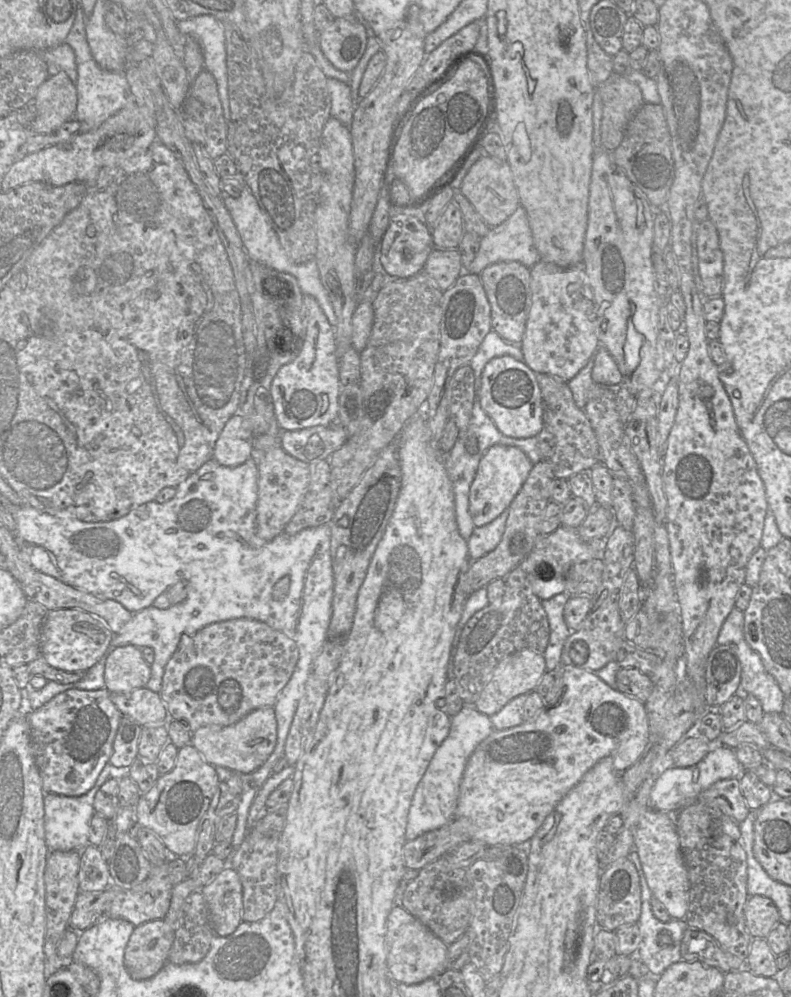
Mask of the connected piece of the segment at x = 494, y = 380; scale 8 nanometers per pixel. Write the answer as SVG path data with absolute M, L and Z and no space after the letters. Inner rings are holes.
M511 356L493 358L485 365L477 398L497 429L507 437L536 437L544 428L542 397L536 373Z

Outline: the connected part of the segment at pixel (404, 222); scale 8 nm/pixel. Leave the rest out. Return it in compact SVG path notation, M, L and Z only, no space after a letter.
M392 216L381 241L381 263L387 273L406 278L423 271L434 248L429 227L417 218Z

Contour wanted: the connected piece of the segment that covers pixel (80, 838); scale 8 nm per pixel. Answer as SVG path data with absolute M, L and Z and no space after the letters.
M107 762L99 774L94 786L81 796L63 796L48 793L44 797L44 829L45 841L49 852L81 851L89 844L90 821L95 813L93 803L99 788L111 778L112 765Z

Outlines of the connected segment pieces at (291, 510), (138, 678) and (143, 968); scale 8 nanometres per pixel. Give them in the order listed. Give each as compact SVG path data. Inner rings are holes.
M254 435L252 458L258 468L258 499L256 505L256 533L265 541L283 533L295 514L311 482L311 466L282 448L281 436Z
M124 645L112 649L105 661L105 689L113 693L129 693L132 690L145 687L150 679L151 664L142 655L141 649L134 645Z
M164 919L148 921L134 928L124 953L124 964L132 979L150 979L165 966L174 933Z

